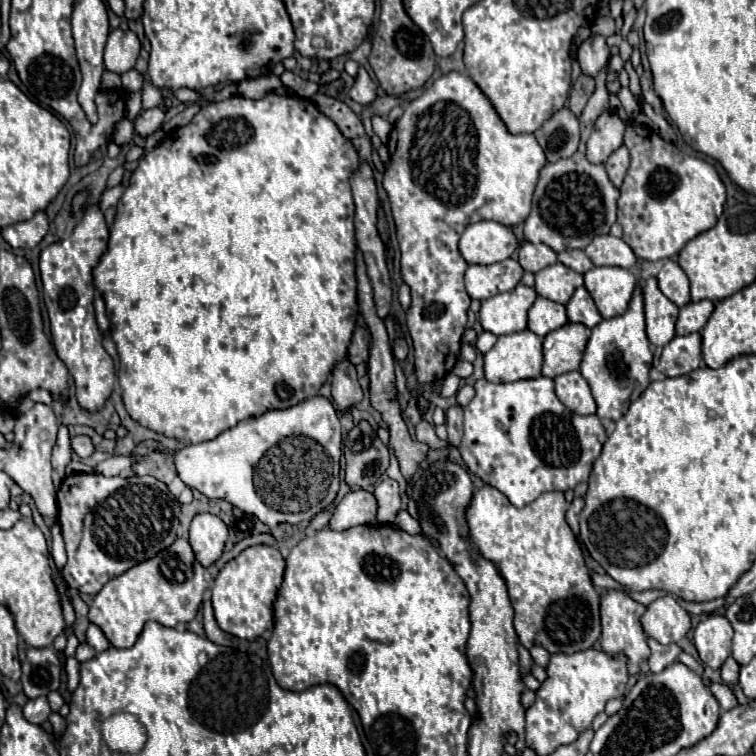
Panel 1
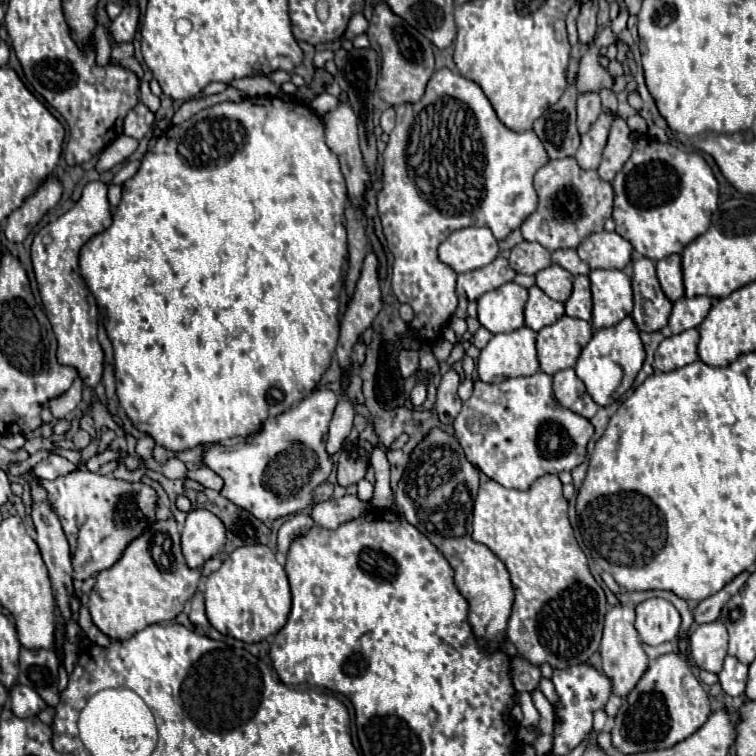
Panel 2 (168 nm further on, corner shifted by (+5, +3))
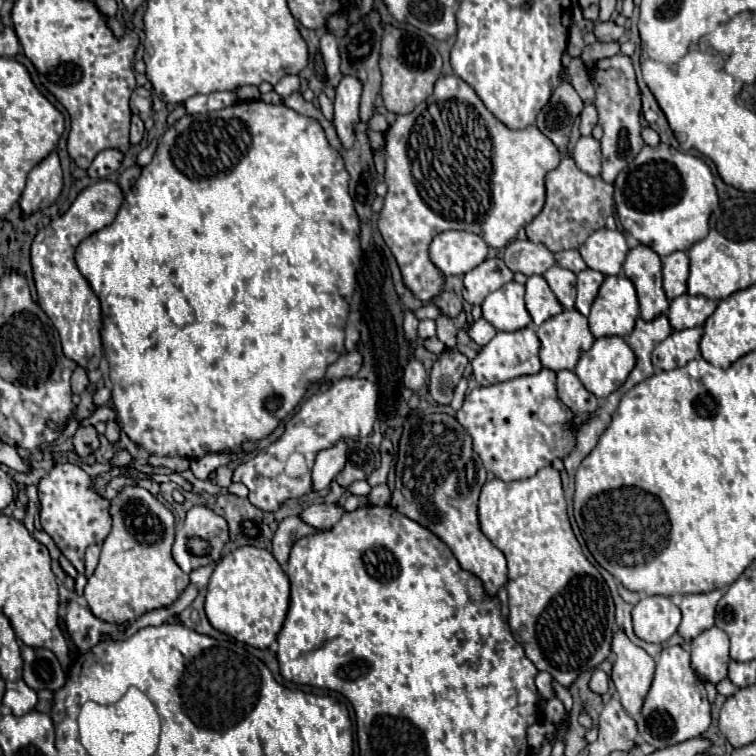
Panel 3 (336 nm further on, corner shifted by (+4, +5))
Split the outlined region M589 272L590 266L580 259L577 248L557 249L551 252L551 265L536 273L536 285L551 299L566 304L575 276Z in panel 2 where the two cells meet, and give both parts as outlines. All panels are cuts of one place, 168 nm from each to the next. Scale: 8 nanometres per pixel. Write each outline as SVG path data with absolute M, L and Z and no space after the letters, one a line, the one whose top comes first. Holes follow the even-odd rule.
M577 248L557 249L551 252L551 264L569 271L572 276L589 274L590 266L578 256Z
M551 264L543 271L536 273L536 285L555 301L566 304L573 291L575 276L560 265Z

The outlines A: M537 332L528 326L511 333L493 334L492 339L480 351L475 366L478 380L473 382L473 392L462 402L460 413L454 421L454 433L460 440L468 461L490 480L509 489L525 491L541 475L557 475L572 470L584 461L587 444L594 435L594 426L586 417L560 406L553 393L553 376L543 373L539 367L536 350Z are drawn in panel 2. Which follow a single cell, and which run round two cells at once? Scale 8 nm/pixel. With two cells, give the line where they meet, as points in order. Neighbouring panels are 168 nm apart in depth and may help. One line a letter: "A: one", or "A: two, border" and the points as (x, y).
A: two, border (540, 370), (533, 374), (505, 377), (493, 382), (478, 380)

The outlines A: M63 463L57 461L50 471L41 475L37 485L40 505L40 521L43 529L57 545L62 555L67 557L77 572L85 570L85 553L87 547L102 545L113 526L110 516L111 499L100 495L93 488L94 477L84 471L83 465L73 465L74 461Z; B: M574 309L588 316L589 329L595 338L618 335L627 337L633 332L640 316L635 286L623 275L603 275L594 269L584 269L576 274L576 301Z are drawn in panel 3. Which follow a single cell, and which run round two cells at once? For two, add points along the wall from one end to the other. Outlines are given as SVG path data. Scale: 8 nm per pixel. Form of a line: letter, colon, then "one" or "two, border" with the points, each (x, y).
A: one
B: two, border (606, 276), (598, 287), (596, 296), (590, 305), (588, 316)

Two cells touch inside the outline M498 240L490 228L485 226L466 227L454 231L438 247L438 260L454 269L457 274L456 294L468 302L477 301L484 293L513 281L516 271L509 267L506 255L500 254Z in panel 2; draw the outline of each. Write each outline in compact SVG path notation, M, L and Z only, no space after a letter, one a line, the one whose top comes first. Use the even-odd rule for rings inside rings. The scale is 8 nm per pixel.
M485 226L458 229L440 243L438 260L454 269L456 274L476 271L500 255L498 242Z
M500 254L486 267L457 274L456 294L465 297L468 302L477 301L484 293L513 281L516 274L509 267L506 255Z

